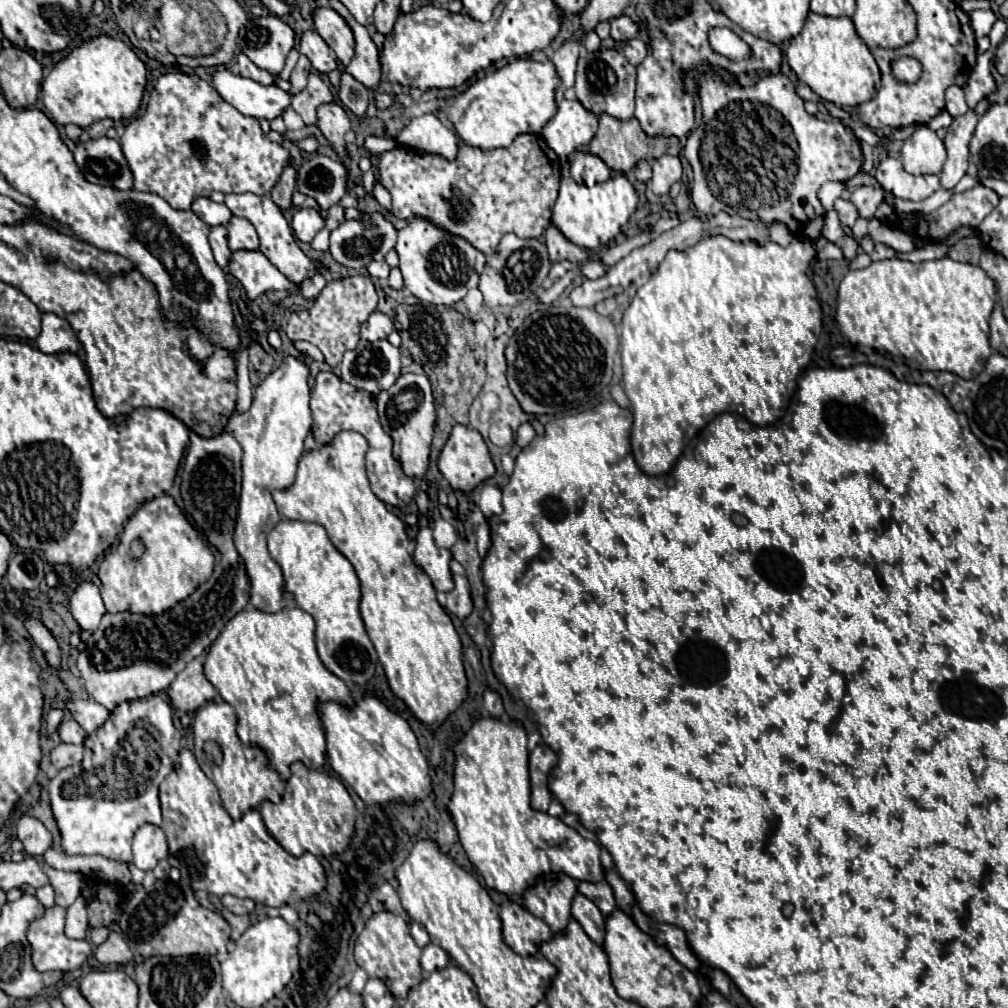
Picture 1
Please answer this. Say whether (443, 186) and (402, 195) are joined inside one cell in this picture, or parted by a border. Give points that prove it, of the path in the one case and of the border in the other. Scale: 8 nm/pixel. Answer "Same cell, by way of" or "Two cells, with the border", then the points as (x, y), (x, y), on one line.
Same cell, by way of (414, 192)

